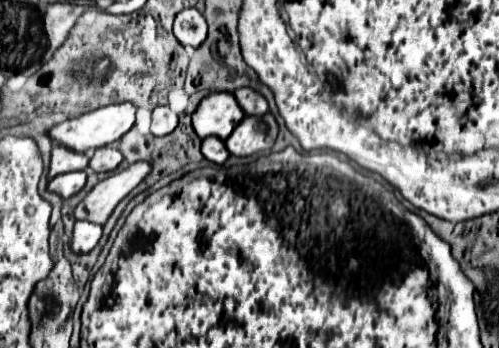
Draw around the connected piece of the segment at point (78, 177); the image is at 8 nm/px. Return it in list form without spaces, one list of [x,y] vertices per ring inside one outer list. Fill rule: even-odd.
[[[67,172],[67,174],[53,178],[49,182],[49,190],[61,194],[63,198],[71,198],[73,194],[77,194],[85,186],[85,182],[87,182],[85,172]]]

